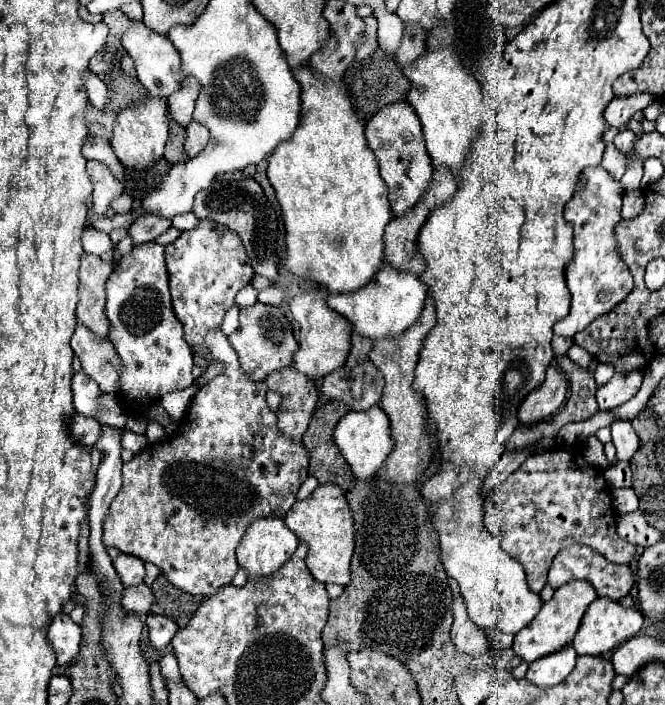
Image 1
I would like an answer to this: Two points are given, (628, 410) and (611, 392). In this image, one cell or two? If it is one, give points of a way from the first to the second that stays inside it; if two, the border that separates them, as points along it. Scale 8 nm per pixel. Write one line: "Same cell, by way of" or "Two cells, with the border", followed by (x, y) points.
Two cells, with the border (613, 411), (615, 408), (618, 408), (619, 406), (625, 404), (625, 402), (631, 400), (631, 398), (634, 398), (639, 393), (642, 384)

